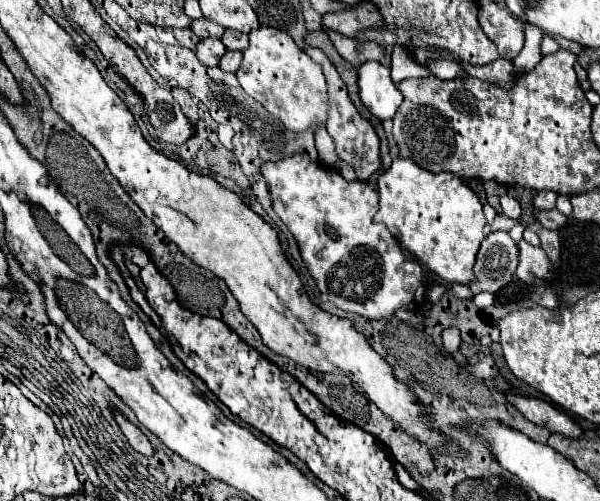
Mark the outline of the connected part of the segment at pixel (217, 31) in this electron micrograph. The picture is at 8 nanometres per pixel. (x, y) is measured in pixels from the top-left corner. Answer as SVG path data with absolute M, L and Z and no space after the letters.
M205 17L193 21L193 23L191 23L191 29L193 29L193 33L195 33L197 37L201 37L201 39L205 39L205 37L221 37L223 31L225 31L221 25L211 23L211 21L205 19Z

